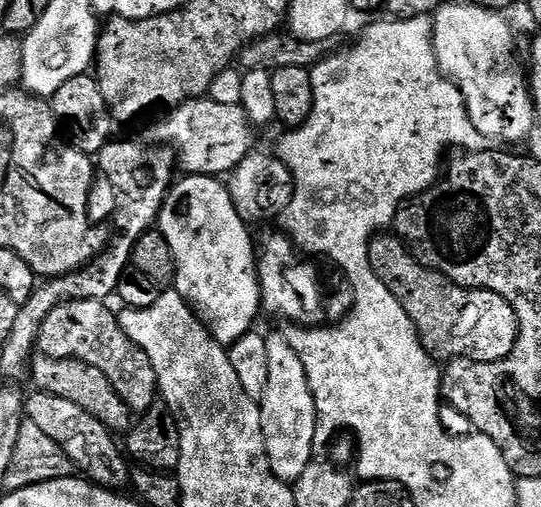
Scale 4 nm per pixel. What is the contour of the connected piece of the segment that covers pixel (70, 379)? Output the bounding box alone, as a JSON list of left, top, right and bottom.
[31,353,135,431]

